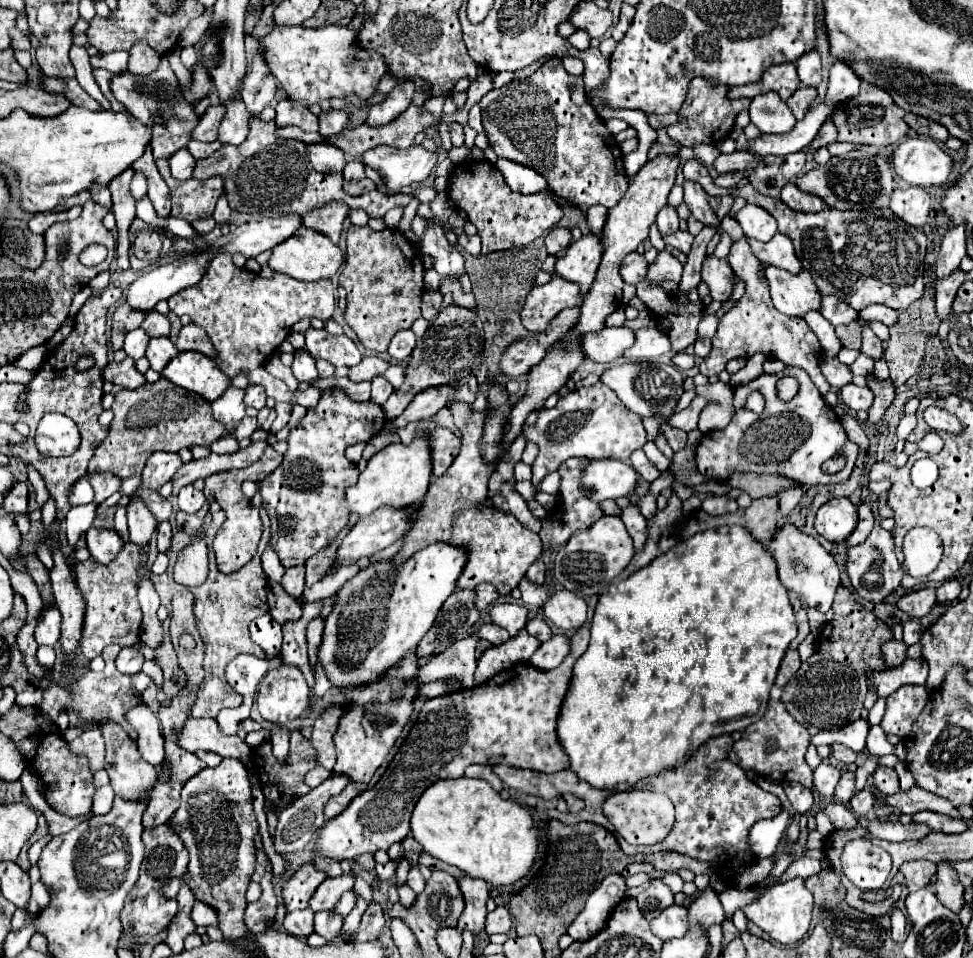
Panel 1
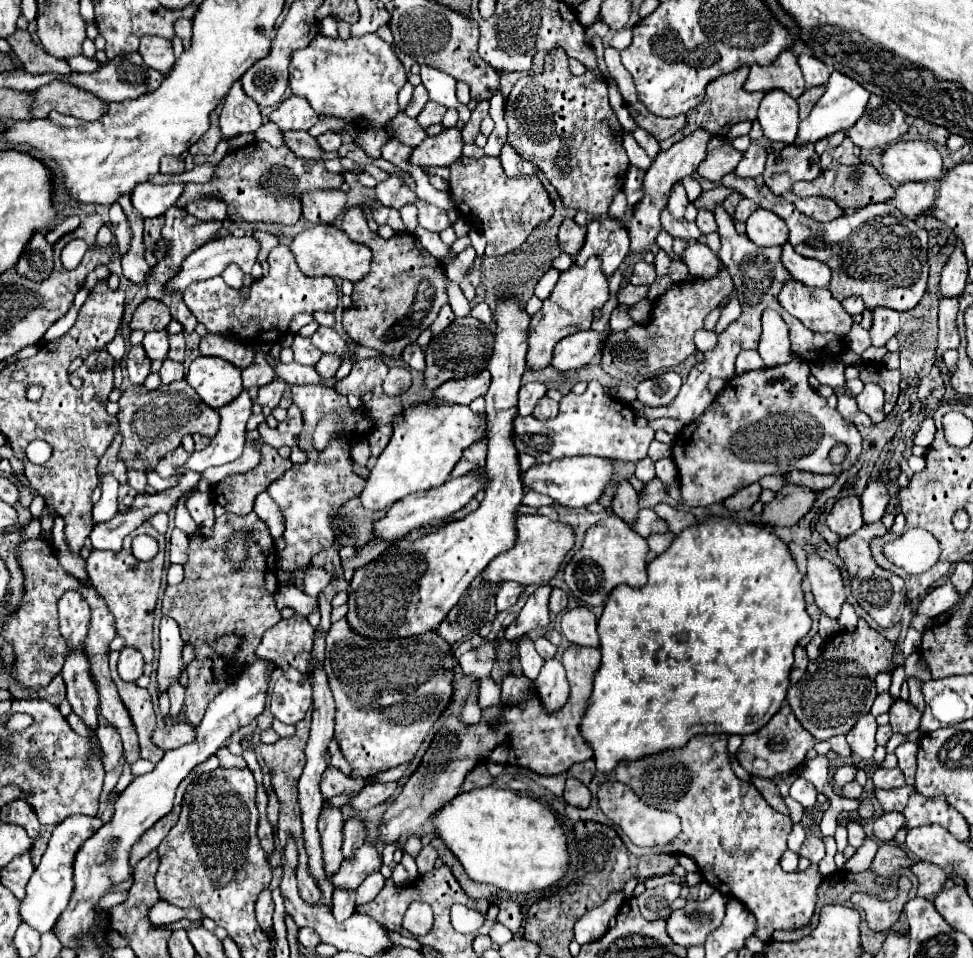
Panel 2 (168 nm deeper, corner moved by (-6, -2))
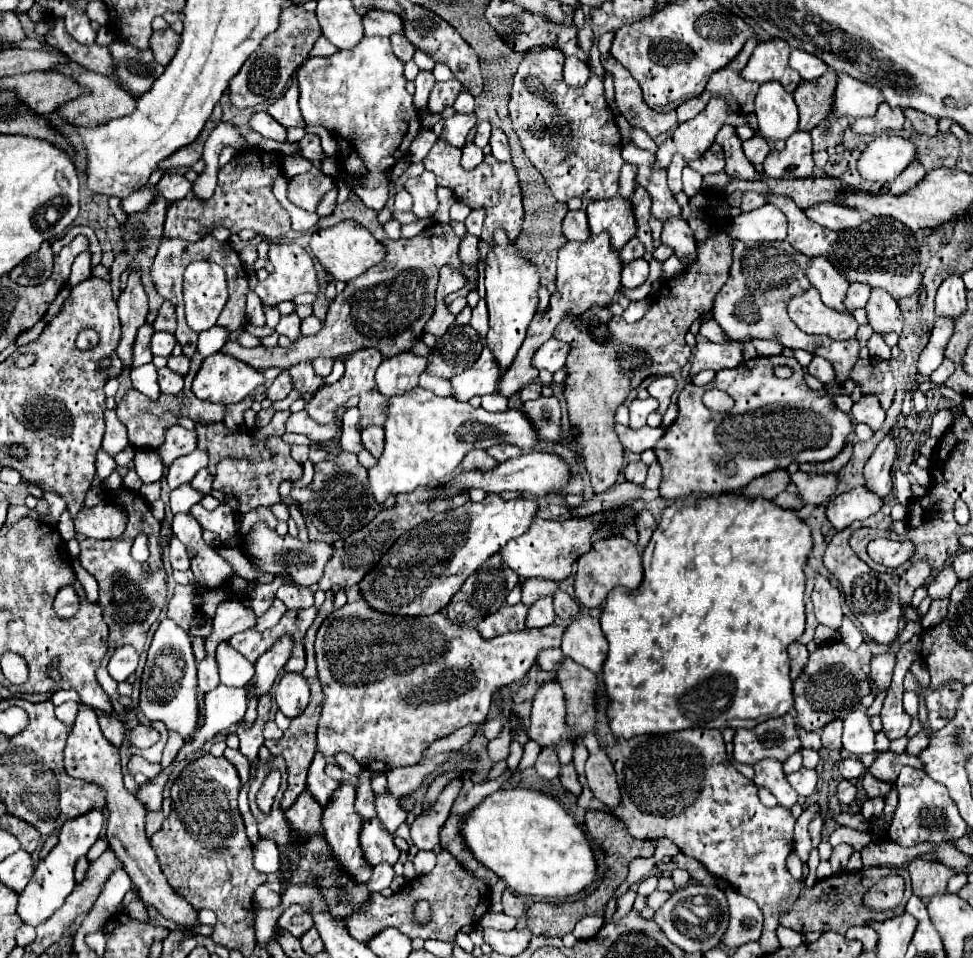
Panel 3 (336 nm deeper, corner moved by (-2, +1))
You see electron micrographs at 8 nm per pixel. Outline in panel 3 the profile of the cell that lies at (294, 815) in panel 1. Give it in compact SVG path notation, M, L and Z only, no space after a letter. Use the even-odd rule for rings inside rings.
M470 723L467 726L456 730L448 737L435 741L428 749L426 749L426 751L424 751L424 753L422 753L421 760L432 758L439 753L461 749L464 745L469 743L476 731L477 725Z

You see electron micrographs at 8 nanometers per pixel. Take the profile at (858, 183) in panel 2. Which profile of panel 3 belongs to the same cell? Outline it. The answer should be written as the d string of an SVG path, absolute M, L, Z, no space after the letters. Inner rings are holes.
M822 177L822 179L758 179L758 181L732 181L724 193L730 195L732 191L758 191L762 195L774 193L774 195L786 195L790 197L800 209L808 209L820 201L832 201L836 195L840 195L840 179L834 177Z

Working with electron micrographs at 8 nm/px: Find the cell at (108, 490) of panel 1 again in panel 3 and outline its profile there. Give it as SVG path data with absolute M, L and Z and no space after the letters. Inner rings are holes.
M106 409L106 415L104 417L106 417L106 433L104 433L102 449L114 457L120 449L124 449L128 445L126 427L118 419L116 411L112 411L112 409Z

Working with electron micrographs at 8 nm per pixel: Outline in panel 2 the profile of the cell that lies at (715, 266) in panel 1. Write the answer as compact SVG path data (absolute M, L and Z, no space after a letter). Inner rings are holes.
M688 240L688 250L682 254L682 262L690 268L694 278L714 278L722 270L720 258L702 242L702 240Z

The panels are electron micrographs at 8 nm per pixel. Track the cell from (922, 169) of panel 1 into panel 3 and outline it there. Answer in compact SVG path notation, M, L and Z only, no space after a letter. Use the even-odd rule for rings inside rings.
M880 133L862 151L858 159L858 171L866 181L890 183L914 159L916 147L912 141L890 133Z

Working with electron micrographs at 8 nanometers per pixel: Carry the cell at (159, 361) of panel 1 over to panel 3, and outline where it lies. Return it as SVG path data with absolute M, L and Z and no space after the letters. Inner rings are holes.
M168 367L158 371L158 383L160 383L160 393L164 395L178 395L184 387L184 379L176 377L176 373L172 373Z

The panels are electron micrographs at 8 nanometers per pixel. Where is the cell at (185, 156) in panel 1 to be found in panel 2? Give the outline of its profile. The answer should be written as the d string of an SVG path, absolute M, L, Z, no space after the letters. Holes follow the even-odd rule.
M148 182L138 184L134 188L134 208L144 218L162 216L166 210L176 203L186 184L172 184L172 186L152 186Z

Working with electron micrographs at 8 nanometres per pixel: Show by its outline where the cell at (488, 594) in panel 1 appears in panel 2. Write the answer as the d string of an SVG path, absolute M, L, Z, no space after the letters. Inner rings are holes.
M504 582L498 586L498 594L496 594L496 608L498 612L510 608L512 604L516 604L516 600L520 598L520 594L524 592L526 588L520 586L520 584L512 584L512 582Z

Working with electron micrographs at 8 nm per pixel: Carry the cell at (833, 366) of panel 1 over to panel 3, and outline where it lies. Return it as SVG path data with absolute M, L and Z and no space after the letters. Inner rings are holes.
M814 357L808 365L808 373L814 375L820 383L828 385L834 381L834 369L832 369L832 363L826 361L824 357Z

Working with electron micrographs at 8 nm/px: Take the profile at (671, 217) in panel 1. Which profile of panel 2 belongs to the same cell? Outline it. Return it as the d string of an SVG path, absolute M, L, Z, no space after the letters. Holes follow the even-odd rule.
M676 184L676 188L672 188L672 192L670 192L670 200L668 200L668 206L666 206L668 212L672 214L674 220L682 220L688 204L690 204L690 200L686 198L684 186L682 184Z

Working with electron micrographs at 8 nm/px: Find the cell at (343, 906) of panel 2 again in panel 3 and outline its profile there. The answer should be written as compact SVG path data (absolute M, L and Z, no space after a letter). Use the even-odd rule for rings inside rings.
M342 783L330 797L326 809L324 809L324 817L322 817L322 827L324 827L324 835L328 837L328 845L332 847L334 857L348 869L348 873L352 873L352 877L356 877L356 881L366 883L372 875L372 865L368 865L364 851L360 847L360 829L362 829L362 817L358 815L358 811L354 809L354 801L356 801L356 789L350 783Z

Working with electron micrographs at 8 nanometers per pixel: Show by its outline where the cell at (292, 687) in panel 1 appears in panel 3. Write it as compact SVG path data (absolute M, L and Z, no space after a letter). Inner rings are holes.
M286 673L278 681L274 697L276 697L278 709L286 717L294 719L306 709L308 699L310 699L310 689L308 689L308 683L304 681L304 677L300 673Z

